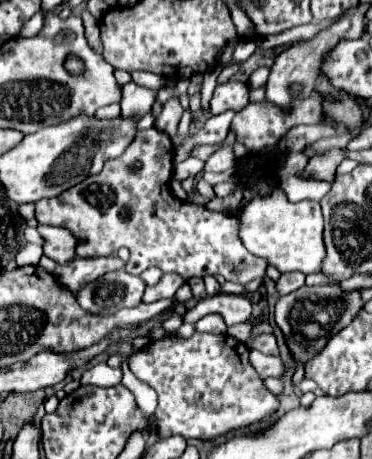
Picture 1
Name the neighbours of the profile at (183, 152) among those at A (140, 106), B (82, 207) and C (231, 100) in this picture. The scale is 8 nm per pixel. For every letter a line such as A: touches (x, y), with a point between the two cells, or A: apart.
A: apart
B: touches (173, 157)
C: touches (224, 111)

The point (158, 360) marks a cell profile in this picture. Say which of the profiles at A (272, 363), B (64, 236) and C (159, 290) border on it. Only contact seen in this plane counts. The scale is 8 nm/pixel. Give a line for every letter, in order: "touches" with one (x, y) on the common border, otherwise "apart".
A: touches (253, 367)
B: apart
C: apart

